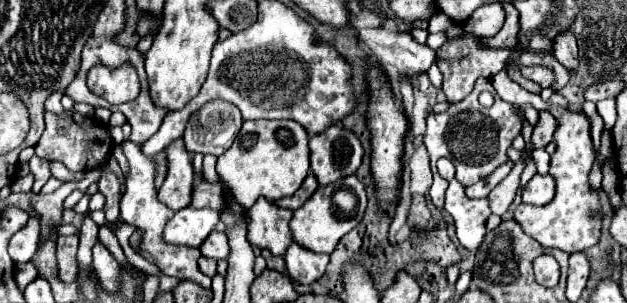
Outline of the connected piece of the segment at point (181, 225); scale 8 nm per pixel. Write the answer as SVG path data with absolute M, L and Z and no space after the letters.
M187 206L175 212L175 216L165 226L163 236L167 244L199 248L217 222L219 222L219 214L215 210L211 208L197 210L193 206Z

